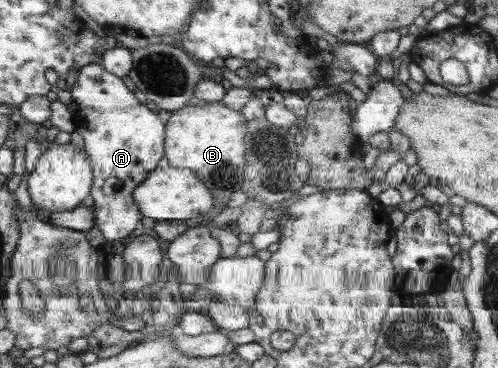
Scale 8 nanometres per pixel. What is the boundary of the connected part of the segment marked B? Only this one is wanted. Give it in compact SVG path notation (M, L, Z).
M192 98L179 110L171 111L171 117L165 128L165 158L169 167L187 168L196 173L203 181L205 188L213 190L213 211L227 207L231 192L237 192L242 181L242 166L245 162L245 147L243 134L247 122L240 113L225 108L221 102L207 103Z

